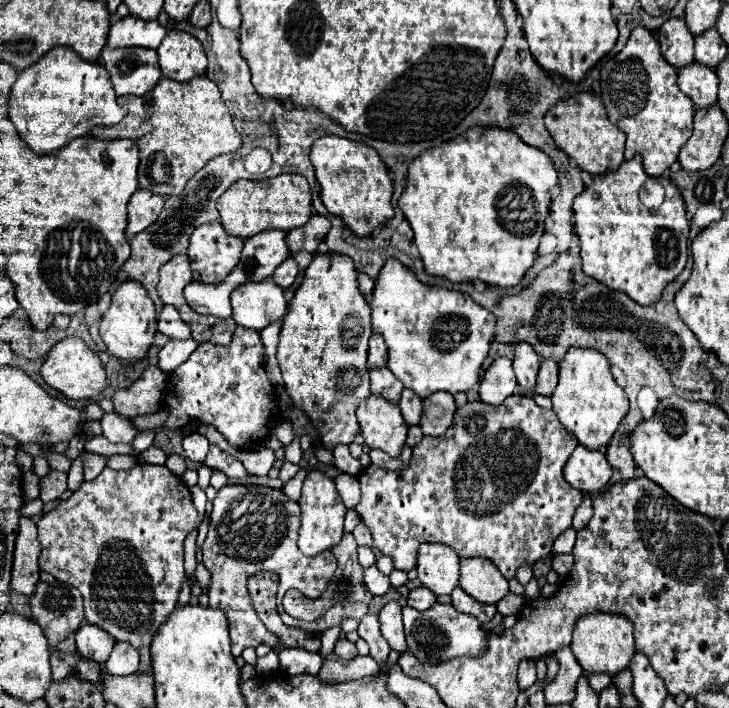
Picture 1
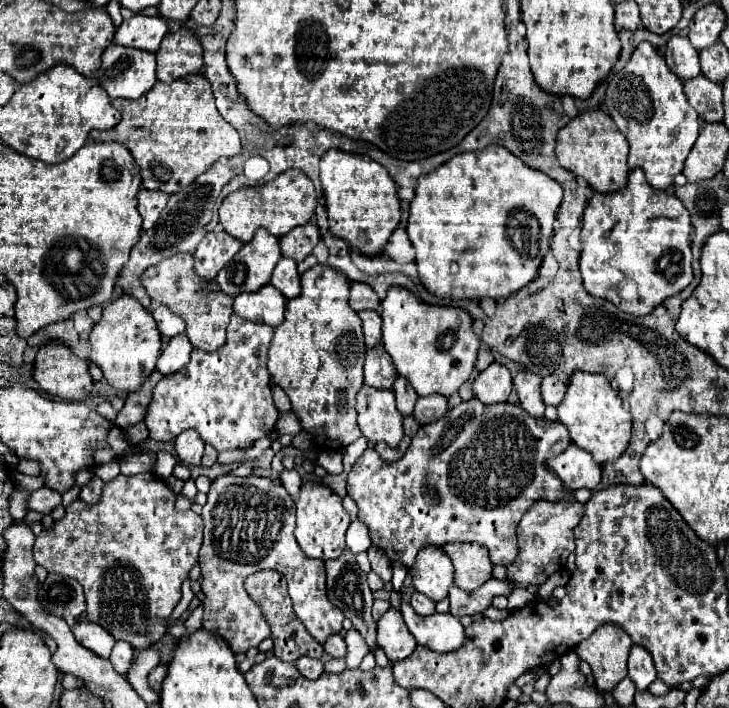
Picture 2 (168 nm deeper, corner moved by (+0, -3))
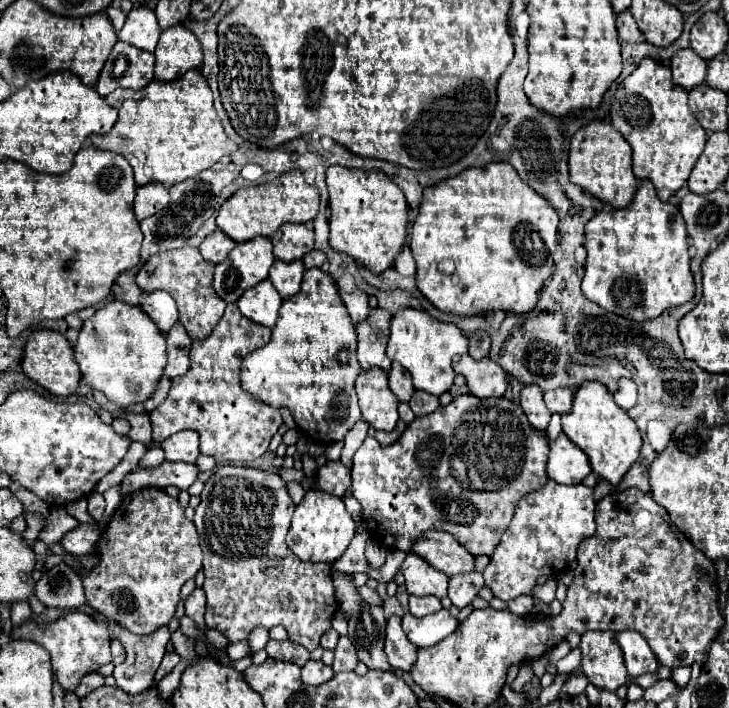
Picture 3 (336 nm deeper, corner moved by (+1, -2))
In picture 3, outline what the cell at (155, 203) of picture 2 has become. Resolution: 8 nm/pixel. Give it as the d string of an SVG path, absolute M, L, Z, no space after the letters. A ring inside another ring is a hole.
M164 184L138 186L134 198L134 214L138 220L144 220L162 210L166 202L168 202L168 188Z

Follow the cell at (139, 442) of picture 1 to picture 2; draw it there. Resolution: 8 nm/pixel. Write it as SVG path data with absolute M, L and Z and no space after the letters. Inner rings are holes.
M233 313L223 347L213 353L193 349L191 361L183 371L159 381L145 415L149 437L169 443L183 429L195 429L203 443L213 445L217 451L225 451L249 449L257 439L271 435L279 419L265 365L271 337L273 327L239 319L239 315Z

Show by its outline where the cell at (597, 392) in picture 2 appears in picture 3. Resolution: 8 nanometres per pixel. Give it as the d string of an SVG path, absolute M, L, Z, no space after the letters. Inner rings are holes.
M582 382L574 394L572 410L562 414L562 430L586 452L592 470L612 484L618 484L626 470L638 460L642 436L634 420L614 402L610 390L600 382Z

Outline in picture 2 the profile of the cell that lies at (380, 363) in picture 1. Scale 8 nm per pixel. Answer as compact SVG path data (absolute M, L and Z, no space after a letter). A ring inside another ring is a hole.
M359 311L361 325L363 325L363 335L365 335L365 345L375 347L381 337L381 317L377 311Z

